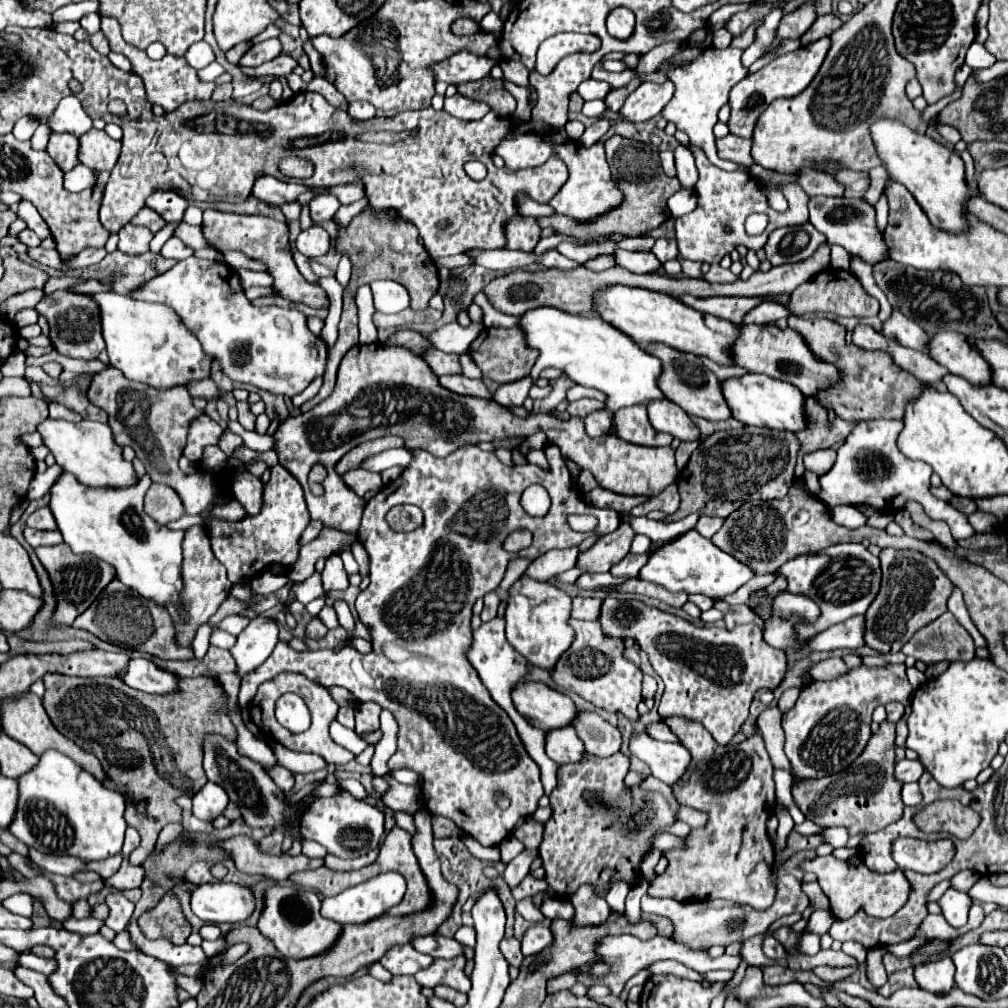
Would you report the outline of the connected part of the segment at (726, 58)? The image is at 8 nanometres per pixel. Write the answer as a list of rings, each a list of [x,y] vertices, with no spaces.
[[[708,47],[708,49],[702,49],[702,53],[694,61],[688,61],[688,63],[682,63],[682,65],[674,65],[672,59],[664,59],[660,63],[658,71],[664,71],[666,79],[670,79],[676,85],[676,93],[674,93],[672,101],[662,109],[660,115],[662,115],[662,119],[672,121],[680,131],[684,131],[690,137],[690,143],[700,147],[706,153],[706,157],[710,159],[710,163],[714,163],[716,167],[726,169],[726,171],[744,171],[744,173],[748,173],[750,171],[748,167],[742,167],[734,161],[722,161],[716,155],[714,133],[712,133],[712,127],[718,121],[718,117],[716,117],[718,109],[728,103],[730,89],[742,77],[748,75],[748,69],[742,67],[740,57],[742,57],[740,49]]]

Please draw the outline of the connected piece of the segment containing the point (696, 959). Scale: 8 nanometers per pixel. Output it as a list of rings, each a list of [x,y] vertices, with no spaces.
[[[620,935],[620,937],[604,937],[598,941],[596,945],[596,951],[604,957],[604,963],[608,963],[612,967],[612,971],[600,981],[604,985],[610,985],[612,989],[612,995],[620,995],[628,983],[630,977],[634,977],[636,973],[640,973],[642,969],[646,969],[650,963],[656,963],[656,961],[664,961],[664,959],[674,959],[674,961],[680,961],[684,963],[686,967],[690,969],[696,969],[696,971],[712,971],[712,969],[730,969],[730,971],[736,971],[738,965],[740,965],[740,957],[732,957],[732,955],[720,955],[720,957],[710,957],[708,955],[708,949],[702,949],[702,951],[690,951],[690,947],[682,947],[680,943],[672,943],[664,937],[654,937],[650,941],[640,941],[632,935]]]

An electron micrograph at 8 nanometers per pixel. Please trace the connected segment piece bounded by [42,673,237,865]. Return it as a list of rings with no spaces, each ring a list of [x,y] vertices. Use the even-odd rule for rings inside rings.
[[[58,673],[44,675],[44,687],[46,693],[42,701],[54,727],[64,737],[72,739],[78,747],[94,753],[106,773],[102,785],[126,797],[124,819],[142,837],[140,847],[130,855],[130,863],[140,865],[156,845],[162,827],[182,821],[182,809],[176,804],[176,797],[194,795],[206,783],[206,775],[202,769],[202,739],[207,734],[220,734],[228,741],[236,741],[236,730],[230,718],[220,711],[224,707],[225,690],[216,679],[178,677],[178,691],[174,691],[174,695],[150,695],[144,691],[134,691],[114,677],[82,679]],[[140,801],[146,803],[146,815],[138,813],[134,807],[134,803]]]

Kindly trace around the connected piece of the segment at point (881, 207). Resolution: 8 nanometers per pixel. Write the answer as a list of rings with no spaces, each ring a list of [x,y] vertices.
[[[884,195],[874,205],[874,211],[876,211],[876,229],[880,233],[884,233],[884,229],[886,229],[886,217],[888,217],[888,203],[886,203],[886,197]]]

